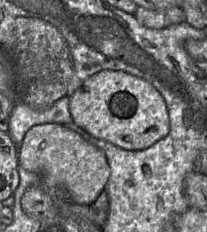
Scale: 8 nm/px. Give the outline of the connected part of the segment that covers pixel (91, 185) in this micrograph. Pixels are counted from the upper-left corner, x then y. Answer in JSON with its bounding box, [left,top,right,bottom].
[20,123,110,205]

